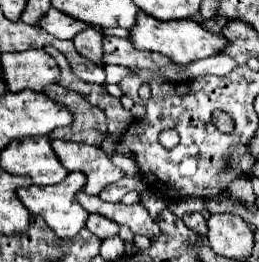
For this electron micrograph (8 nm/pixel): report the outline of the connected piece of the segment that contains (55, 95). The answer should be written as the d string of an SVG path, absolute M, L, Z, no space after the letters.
M46 85L44 91L52 101L66 105L74 117L74 121L68 127L54 129L54 133L50 133L50 139L66 139L76 143L100 145L108 137L104 113L98 107L84 101L82 95L72 93L60 85Z

